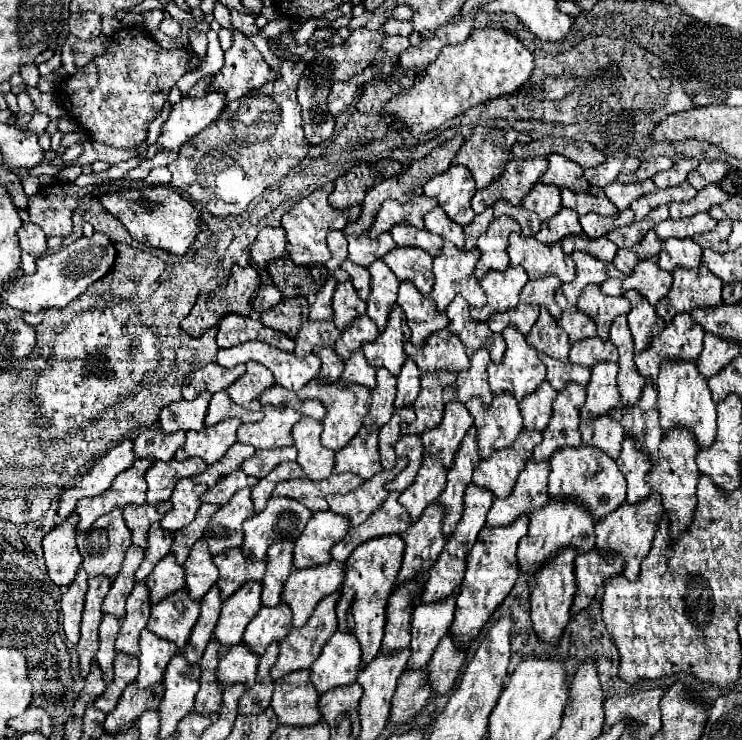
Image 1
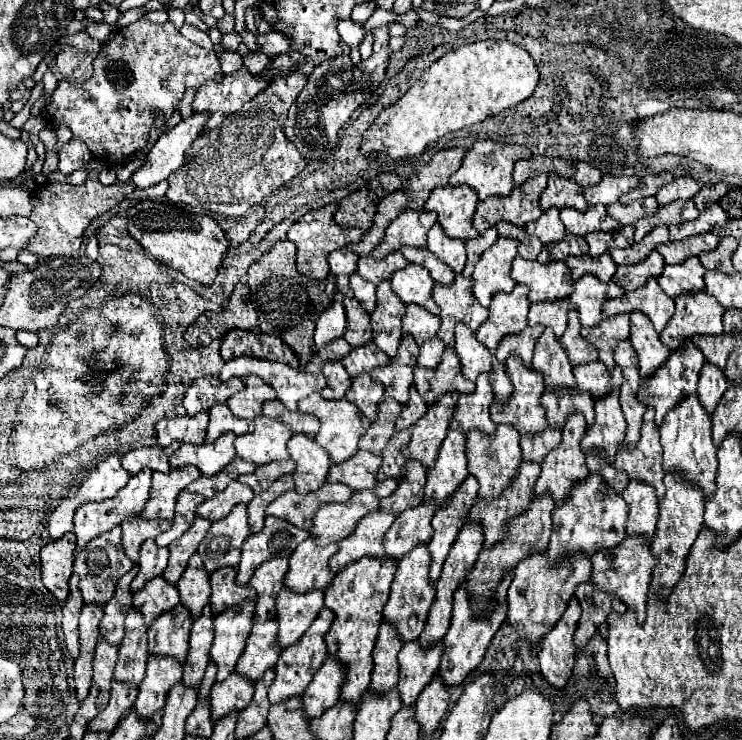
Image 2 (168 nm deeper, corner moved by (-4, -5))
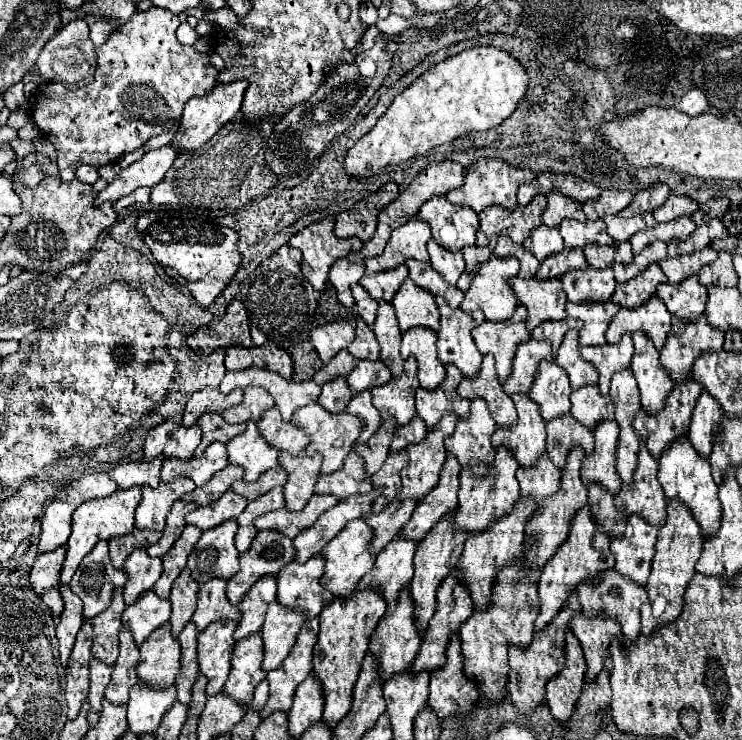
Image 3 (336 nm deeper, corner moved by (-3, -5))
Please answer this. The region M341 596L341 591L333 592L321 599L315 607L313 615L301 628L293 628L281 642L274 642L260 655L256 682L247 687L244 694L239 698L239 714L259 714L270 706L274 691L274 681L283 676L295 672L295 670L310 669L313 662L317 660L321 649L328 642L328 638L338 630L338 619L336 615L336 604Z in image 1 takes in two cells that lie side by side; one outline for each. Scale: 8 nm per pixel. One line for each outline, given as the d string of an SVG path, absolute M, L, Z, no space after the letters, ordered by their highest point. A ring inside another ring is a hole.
M341 591L333 592L329 596L321 599L315 607L313 615L310 616L307 623L301 628L293 628L289 634L279 642L279 657L277 663L274 664L271 670L273 680L279 680L283 676L295 672L295 670L310 669L313 662L317 660L321 649L328 642L328 638L333 636L333 633L338 630L338 619L336 615L336 604L341 596Z
M278 642L272 643L268 649L265 649L265 653L259 657L256 682L253 683L253 686L247 687L247 690L239 698L239 714L259 714L270 706L274 691L271 670L279 657Z

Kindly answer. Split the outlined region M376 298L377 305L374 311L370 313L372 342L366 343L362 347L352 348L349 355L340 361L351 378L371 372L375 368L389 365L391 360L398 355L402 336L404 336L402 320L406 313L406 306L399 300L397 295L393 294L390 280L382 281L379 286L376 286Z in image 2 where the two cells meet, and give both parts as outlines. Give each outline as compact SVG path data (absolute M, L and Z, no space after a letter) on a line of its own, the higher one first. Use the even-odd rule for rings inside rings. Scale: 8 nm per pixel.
M390 280L376 286L377 305L370 313L372 343L389 359L395 359L402 341L402 320L406 306L393 294Z
M366 343L362 347L352 348L349 355L340 362L345 367L349 377L354 378L378 367L386 367L392 359L379 350L375 343Z

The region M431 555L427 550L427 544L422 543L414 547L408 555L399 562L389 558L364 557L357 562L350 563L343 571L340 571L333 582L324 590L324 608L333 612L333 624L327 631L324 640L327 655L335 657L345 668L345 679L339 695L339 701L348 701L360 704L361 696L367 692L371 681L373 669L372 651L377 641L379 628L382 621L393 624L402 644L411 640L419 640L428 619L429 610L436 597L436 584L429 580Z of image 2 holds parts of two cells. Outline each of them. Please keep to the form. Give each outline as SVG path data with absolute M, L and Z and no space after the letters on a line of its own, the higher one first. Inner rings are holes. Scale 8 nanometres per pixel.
M422 543L414 547L408 555L398 562L395 578L391 583L389 599L385 604L382 621L393 624L402 644L411 640L419 640L428 619L429 610L436 597L436 584L429 580L431 555L427 544Z
M364 557L340 571L324 590L324 608L330 609L334 615L333 624L324 637L327 655L338 659L345 668L339 701L358 705L361 696L367 692L373 669L372 651L397 566L398 562L393 559Z

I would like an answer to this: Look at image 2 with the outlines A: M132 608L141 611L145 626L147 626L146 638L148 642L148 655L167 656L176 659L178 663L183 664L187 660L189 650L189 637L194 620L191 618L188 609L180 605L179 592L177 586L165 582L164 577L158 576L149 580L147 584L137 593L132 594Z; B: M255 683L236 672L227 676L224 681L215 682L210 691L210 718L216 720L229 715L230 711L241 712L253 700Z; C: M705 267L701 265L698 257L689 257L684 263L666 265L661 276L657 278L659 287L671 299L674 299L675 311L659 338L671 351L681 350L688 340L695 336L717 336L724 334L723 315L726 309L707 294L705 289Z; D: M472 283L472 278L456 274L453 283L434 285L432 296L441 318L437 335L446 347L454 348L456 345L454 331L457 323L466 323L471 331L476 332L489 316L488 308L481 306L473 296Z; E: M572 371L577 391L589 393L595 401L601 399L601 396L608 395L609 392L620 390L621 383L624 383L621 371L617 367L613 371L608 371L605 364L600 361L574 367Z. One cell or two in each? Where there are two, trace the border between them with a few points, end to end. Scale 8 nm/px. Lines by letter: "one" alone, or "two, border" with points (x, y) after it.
A: two, border (179, 604), (170, 610), (166, 610), (147, 627)
B: one
C: two, border (703, 290), (690, 294), (681, 294), (674, 300)
D: one
E: one

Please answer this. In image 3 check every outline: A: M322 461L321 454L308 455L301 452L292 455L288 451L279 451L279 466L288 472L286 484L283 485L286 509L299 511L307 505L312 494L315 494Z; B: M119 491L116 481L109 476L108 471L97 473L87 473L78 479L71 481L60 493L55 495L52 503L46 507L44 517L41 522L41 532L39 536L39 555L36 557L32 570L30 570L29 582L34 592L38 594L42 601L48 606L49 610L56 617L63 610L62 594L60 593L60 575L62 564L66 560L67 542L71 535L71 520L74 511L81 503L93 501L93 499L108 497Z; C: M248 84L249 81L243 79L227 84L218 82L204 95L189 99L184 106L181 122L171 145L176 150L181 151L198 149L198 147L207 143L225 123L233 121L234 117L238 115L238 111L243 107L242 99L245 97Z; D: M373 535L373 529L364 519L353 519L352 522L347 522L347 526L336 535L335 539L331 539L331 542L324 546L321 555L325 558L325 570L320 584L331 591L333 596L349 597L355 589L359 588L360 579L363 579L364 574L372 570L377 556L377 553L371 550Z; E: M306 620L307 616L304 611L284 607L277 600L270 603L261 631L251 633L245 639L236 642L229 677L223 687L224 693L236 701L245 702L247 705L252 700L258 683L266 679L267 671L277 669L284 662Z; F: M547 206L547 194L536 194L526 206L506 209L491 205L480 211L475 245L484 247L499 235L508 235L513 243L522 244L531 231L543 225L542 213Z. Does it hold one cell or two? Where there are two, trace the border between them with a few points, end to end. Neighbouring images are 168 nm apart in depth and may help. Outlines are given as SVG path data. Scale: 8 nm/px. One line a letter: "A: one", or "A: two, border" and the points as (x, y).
A: one
B: two, border (66, 544), (57, 546), (53, 550), (39, 553)
C: one
D: one
E: two, border (261, 631), (260, 634), (263, 641), (262, 668), (266, 672)
F: one

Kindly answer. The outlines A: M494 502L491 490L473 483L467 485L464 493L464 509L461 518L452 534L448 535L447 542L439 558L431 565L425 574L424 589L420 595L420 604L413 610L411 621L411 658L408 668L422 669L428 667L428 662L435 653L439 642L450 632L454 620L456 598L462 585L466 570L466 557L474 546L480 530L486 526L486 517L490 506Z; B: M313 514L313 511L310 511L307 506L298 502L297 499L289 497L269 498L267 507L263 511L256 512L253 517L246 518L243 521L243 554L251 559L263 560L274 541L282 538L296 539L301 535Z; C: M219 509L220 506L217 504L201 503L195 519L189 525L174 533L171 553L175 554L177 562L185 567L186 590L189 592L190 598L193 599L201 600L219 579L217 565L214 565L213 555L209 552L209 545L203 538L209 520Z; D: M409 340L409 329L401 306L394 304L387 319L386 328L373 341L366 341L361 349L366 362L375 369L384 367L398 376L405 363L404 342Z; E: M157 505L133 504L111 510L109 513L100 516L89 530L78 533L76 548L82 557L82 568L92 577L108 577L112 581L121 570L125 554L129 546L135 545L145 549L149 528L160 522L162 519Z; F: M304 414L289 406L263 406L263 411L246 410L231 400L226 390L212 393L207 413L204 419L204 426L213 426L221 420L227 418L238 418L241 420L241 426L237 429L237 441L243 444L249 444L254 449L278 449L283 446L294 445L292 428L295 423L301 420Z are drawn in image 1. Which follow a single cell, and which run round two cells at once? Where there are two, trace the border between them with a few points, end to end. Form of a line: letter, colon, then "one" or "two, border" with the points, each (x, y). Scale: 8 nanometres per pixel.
A: two, border (459, 587), (441, 599), (420, 603)
B: one
C: two, border (202, 537), (190, 548), (184, 564)
D: one
E: two, border (123, 509), (122, 515), (125, 524), (129, 528), (132, 544)
F: two, border (262, 411), (263, 415), (260, 420), (242, 423)

